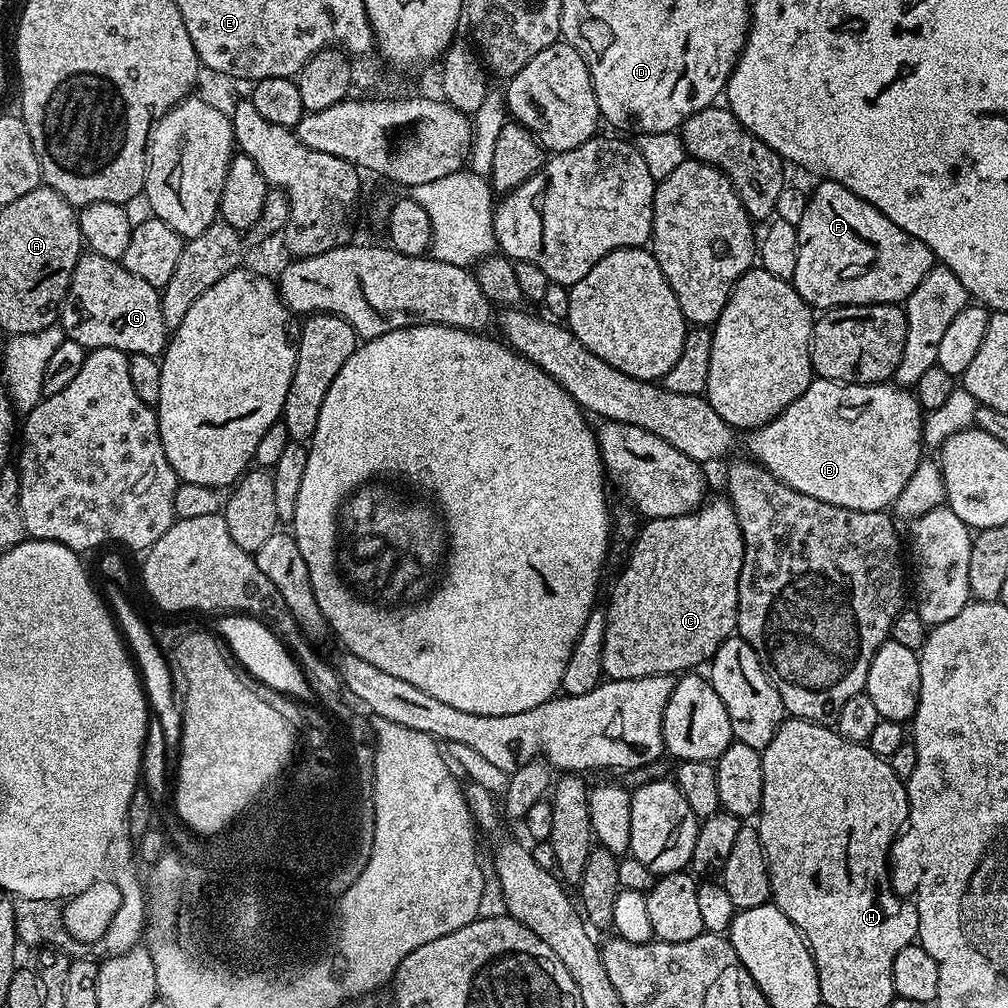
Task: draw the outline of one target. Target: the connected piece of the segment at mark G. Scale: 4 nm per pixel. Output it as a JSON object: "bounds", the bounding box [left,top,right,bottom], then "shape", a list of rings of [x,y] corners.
{"bounds":[59,251,170,357],"shape":[[[85,251],[70,278],[68,296],[60,310],[59,325],[67,339],[78,342],[85,350],[113,348],[125,354],[146,354],[159,357],[168,346],[170,330],[162,318],[161,289],[150,286],[138,274],[130,274],[119,260],[102,258],[102,254]]]}

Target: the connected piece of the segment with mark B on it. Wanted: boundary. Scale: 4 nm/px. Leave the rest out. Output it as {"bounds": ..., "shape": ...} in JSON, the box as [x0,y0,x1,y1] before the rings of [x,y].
{"bounds":[744,378,924,512],"shape":[[[816,378],[782,414],[745,436],[748,436],[744,440],[747,455],[786,486],[810,494],[818,502],[830,502],[830,506],[882,512],[895,505],[898,494],[910,482],[910,474],[918,470],[922,459],[920,448],[924,444],[924,416],[915,395],[895,382],[839,384]]]}

